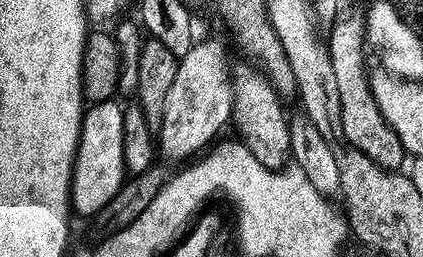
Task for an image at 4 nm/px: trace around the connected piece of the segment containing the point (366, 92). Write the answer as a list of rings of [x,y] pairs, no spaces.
[[[338,16],[332,22],[333,30],[327,38],[327,48],[333,61],[336,86],[339,91],[339,133],[345,136],[345,141],[360,156],[371,159],[381,169],[397,171],[406,164],[405,148],[399,143],[395,131],[383,119],[377,104],[373,99],[373,92],[369,89],[369,77],[365,73],[365,23],[360,16]]]

